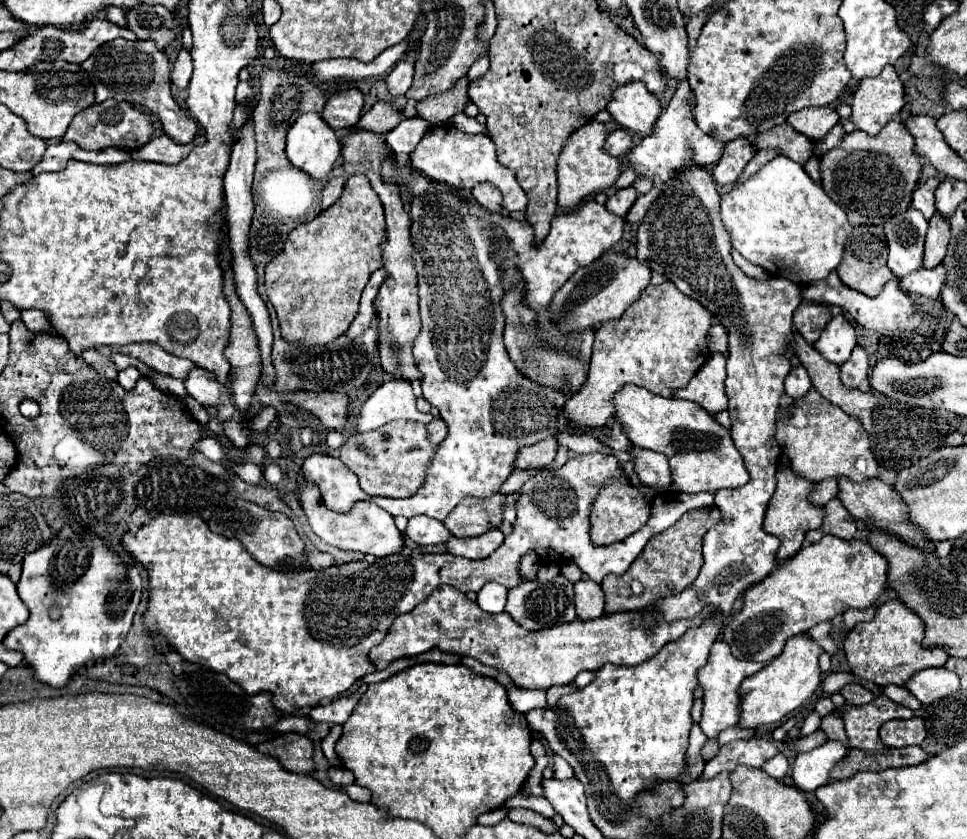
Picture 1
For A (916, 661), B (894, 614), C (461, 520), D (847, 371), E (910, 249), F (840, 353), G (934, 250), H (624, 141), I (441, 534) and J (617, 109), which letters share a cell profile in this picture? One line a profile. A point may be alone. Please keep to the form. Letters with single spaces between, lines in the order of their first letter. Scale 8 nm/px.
A B
C
D
E
F
G
H
I
J

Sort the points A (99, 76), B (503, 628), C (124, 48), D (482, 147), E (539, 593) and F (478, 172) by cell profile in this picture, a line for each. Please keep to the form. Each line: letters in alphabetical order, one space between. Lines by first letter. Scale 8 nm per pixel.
A C
B
D F
E

